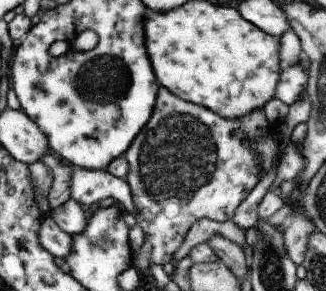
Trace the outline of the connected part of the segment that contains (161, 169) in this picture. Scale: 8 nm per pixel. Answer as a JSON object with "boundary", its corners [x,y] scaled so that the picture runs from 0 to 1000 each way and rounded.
{"boundary":[[[488,296],[482,361],[463,395],[463,416],[445,426],[396,498],[380,536],[393,553],[390,629],[402,653],[402,684],[420,718],[420,766],[442,794],[442,835],[408,880],[408,914],[439,938],[463,935],[463,911],[494,911],[512,924],[531,914],[537,869],[561,835],[580,787],[617,753],[693,763],[715,753],[721,718],[801,622],[798,546],[770,498],[828,454],[828,419],[804,375],[776,381],[739,409],[690,409],[644,375],[567,354],[537,333],[506,299]]]}

